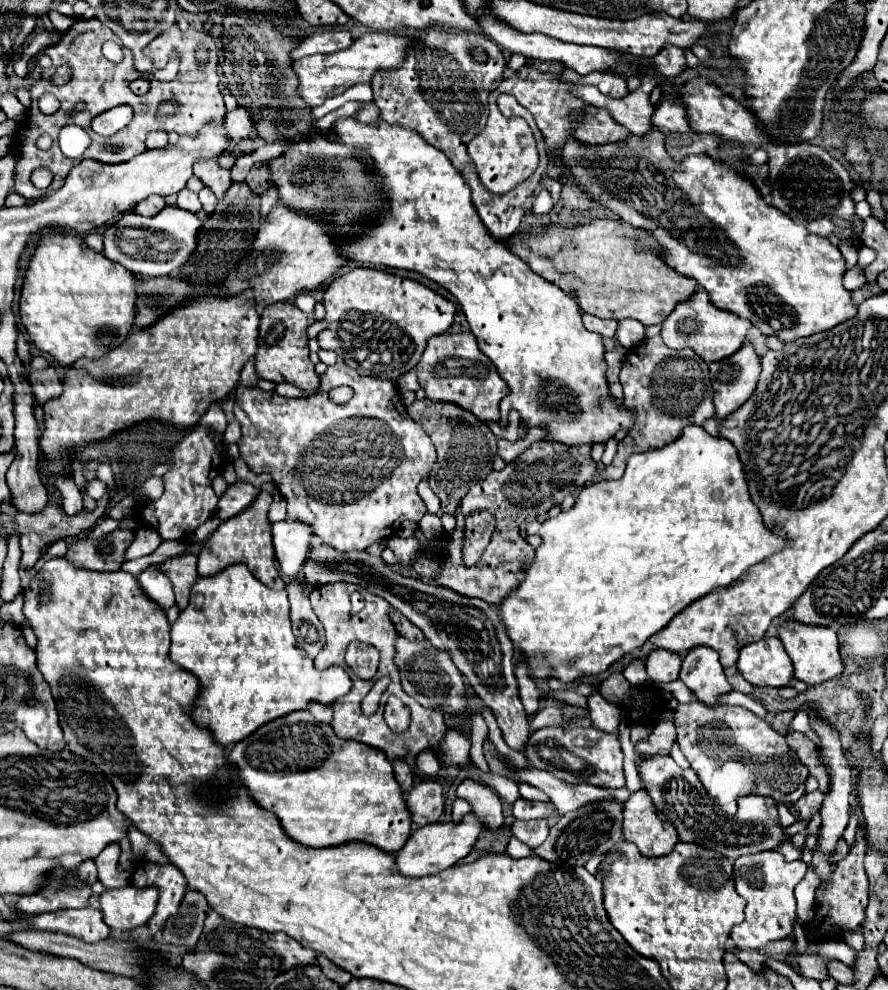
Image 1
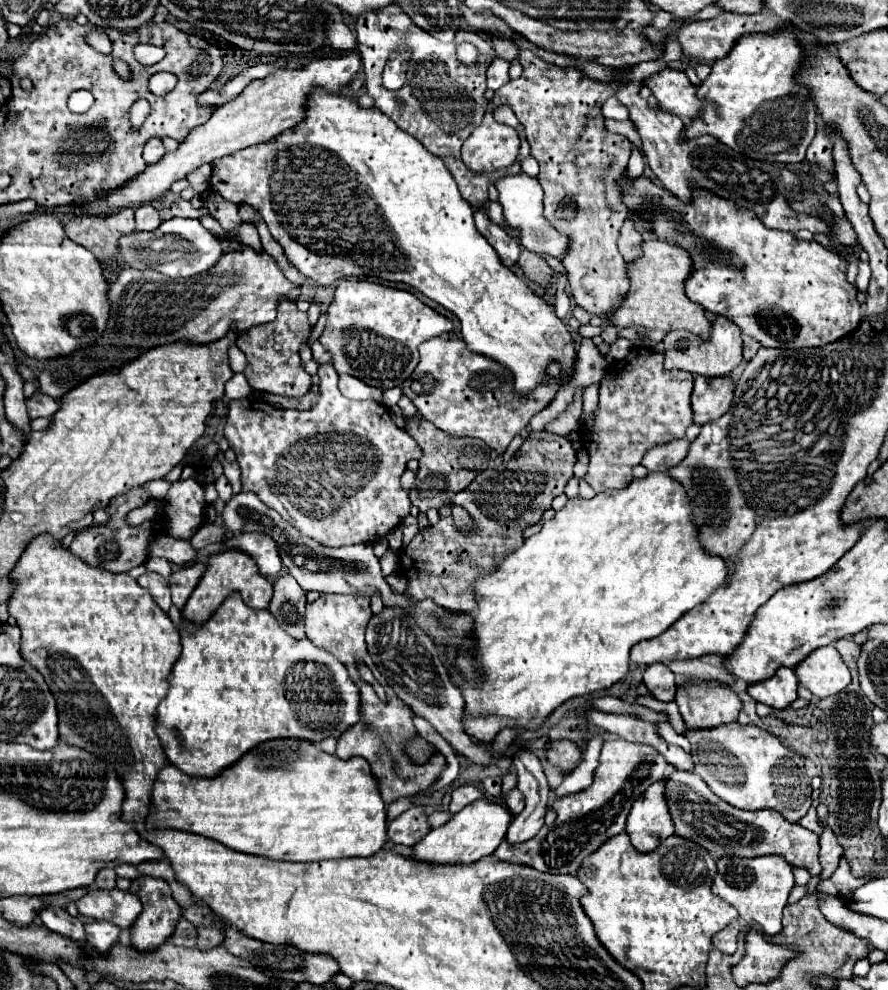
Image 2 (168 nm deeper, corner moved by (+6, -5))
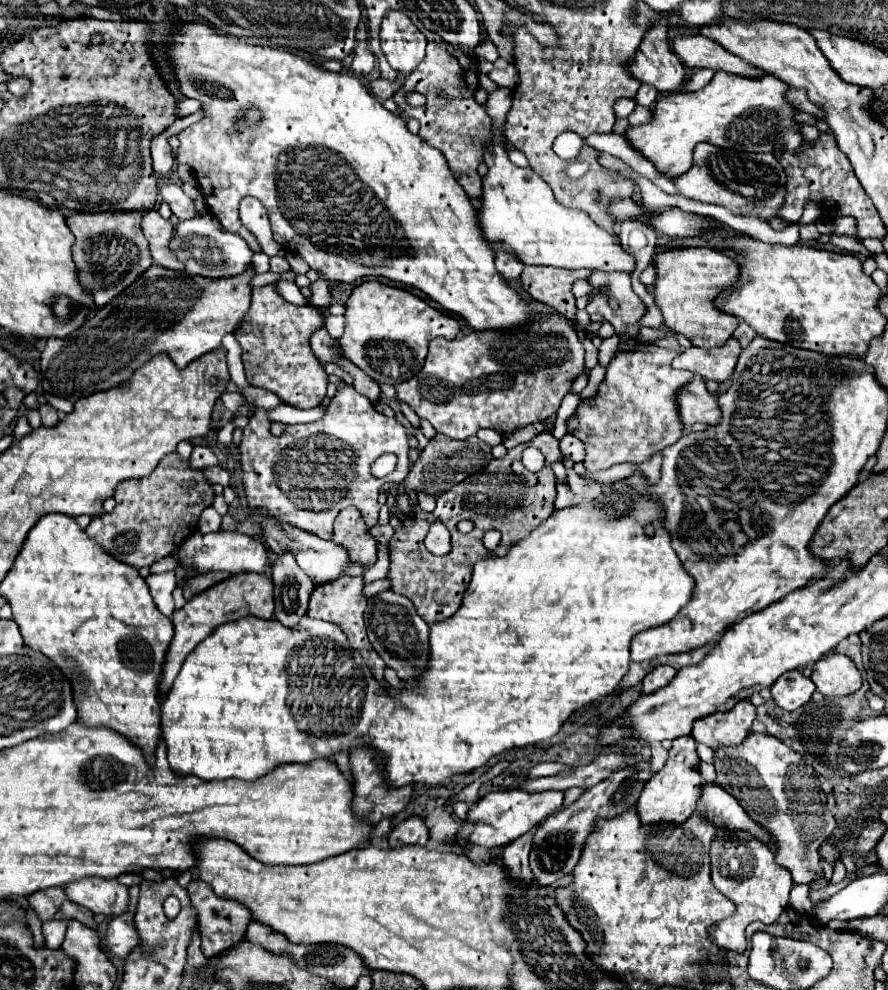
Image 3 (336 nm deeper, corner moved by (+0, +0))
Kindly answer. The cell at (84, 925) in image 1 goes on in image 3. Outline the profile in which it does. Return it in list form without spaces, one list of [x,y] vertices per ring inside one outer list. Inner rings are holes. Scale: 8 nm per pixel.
[[[113,918],[107,924],[105,932],[105,948],[109,954],[117,958],[125,958],[129,950],[133,950],[139,944],[139,936],[133,928],[133,924],[125,922],[123,918]]]

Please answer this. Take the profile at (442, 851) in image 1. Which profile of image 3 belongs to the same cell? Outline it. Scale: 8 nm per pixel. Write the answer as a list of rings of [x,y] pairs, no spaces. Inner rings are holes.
[[[507,790],[507,792],[489,792],[477,804],[473,804],[467,812],[467,820],[463,826],[471,826],[473,832],[469,834],[469,846],[481,846],[487,850],[501,848],[515,840],[517,836],[529,832],[533,826],[541,824],[553,810],[559,810],[564,801],[564,792],[547,790],[537,794],[527,794],[523,790]]]

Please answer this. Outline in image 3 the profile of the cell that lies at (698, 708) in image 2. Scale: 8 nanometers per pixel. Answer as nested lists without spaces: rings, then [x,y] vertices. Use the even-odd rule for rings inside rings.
[[[741,700],[729,712],[715,712],[693,722],[691,736],[709,748],[739,744],[749,732],[755,720],[755,706],[749,700]]]

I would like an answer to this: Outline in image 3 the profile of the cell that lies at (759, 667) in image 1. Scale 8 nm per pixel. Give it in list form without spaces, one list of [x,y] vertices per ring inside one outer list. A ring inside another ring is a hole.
[[[799,670],[785,672],[773,686],[771,686],[771,696],[777,702],[779,708],[793,712],[807,704],[811,700],[811,694],[815,692],[815,684],[811,678],[805,678]]]

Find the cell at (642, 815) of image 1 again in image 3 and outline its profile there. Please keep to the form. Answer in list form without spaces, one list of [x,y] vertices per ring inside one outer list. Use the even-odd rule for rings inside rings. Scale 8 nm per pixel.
[[[679,736],[677,740],[673,740],[665,766],[651,776],[641,792],[641,798],[637,802],[637,814],[641,818],[641,824],[647,826],[659,822],[685,822],[693,814],[693,804],[697,804],[701,784],[703,780],[699,776],[699,756],[695,752],[695,740],[693,736]]]

